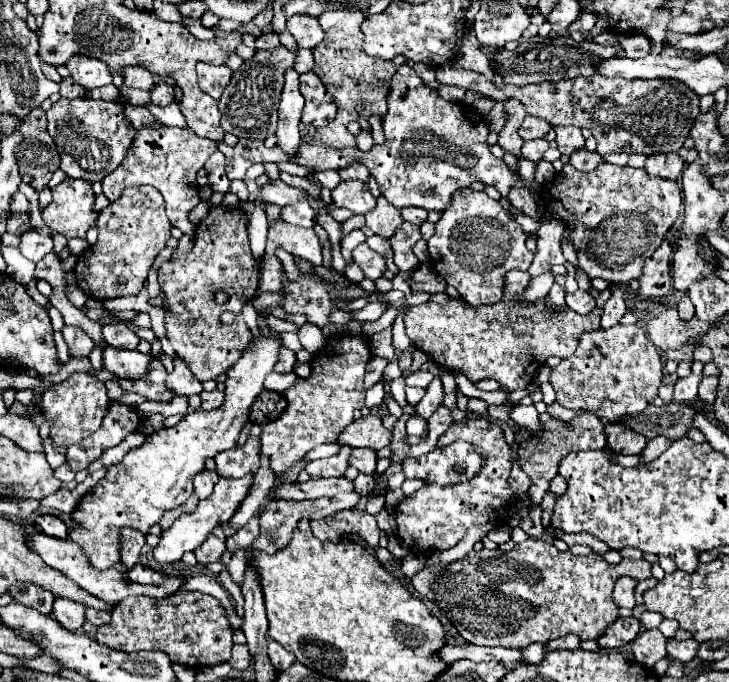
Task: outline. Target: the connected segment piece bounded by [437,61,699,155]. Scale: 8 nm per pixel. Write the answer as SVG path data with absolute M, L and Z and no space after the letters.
M453 61L437 67L437 81L445 85L457 85L463 89L479 91L497 102L517 98L527 109L527 115L535 115L555 125L585 127L597 139L597 151L605 153L675 153L683 147L697 115L699 97L681 81L675 79L619 79L619 77L575 77L557 83L539 83L519 87L507 84L501 89L475 71L467 71Z

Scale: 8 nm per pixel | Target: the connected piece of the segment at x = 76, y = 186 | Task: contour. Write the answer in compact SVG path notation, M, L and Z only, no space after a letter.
M67 177L53 189L53 201L43 211L43 223L63 233L66 239L85 239L87 229L97 221L93 201L95 193L91 191L91 183Z

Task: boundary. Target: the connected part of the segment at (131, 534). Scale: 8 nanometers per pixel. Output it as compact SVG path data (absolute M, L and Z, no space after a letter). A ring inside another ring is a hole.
M121 529L121 563L125 569L131 569L139 561L139 551L145 543L145 535L139 533L137 529Z

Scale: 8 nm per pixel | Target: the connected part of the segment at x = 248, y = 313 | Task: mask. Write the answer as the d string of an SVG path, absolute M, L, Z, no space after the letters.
M247 303L245 307L243 307L243 311L241 311L241 315L243 315L243 319L245 319L245 323L249 325L249 329L253 335L252 341L255 341L259 334L259 327L257 327L257 313L255 307L251 305L251 303Z

